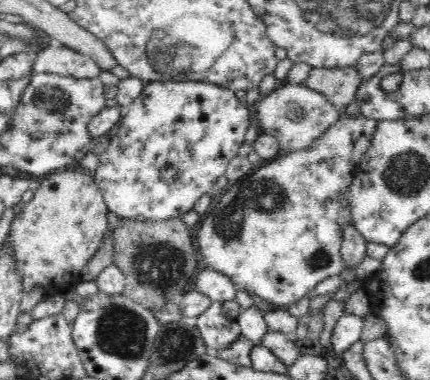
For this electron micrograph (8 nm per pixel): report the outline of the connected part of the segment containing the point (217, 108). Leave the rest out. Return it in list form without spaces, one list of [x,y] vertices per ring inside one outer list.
[[[184,78],[153,81],[145,84],[139,96],[128,106],[116,135],[99,157],[94,181],[103,194],[104,202],[120,221],[164,221],[180,218],[192,211],[198,200],[212,191],[212,185],[225,175],[231,159],[238,156],[244,135],[251,126],[252,114],[246,102],[230,89],[208,81]]]

